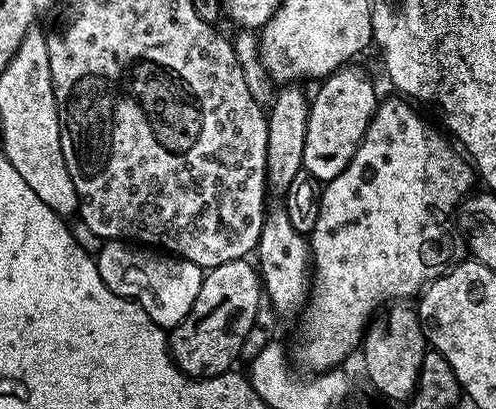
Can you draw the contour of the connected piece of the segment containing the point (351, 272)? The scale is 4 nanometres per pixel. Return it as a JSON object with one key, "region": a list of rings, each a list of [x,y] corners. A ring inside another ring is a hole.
{"region":[[[395,98],[388,99],[385,103],[383,100],[377,106],[356,152],[350,157],[350,161],[346,167],[342,169],[342,173],[338,173],[338,177],[327,180],[320,191],[320,208],[318,209],[318,217],[314,221],[310,236],[314,278],[310,283],[310,294],[298,315],[298,320],[300,319],[300,332],[296,335],[296,344],[290,347],[291,358],[301,372],[319,373],[339,368],[341,366],[340,362],[355,347],[357,350],[361,346],[365,330],[370,322],[370,316],[373,313],[379,312],[389,301],[408,301],[411,300],[411,295],[413,297],[419,296],[424,288],[453,262],[452,254],[455,253],[456,247],[452,244],[452,231],[454,235],[454,227],[450,222],[450,216],[459,208],[465,196],[473,190],[472,179],[474,180],[474,168],[471,162],[453,146],[449,136],[439,126],[433,125],[431,127],[415,111],[417,108],[407,98]]]}

